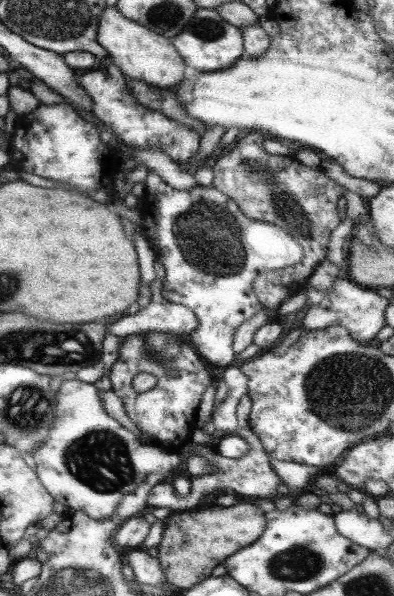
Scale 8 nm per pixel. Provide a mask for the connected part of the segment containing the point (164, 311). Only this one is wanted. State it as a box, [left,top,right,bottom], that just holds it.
[107,261,196,338]

